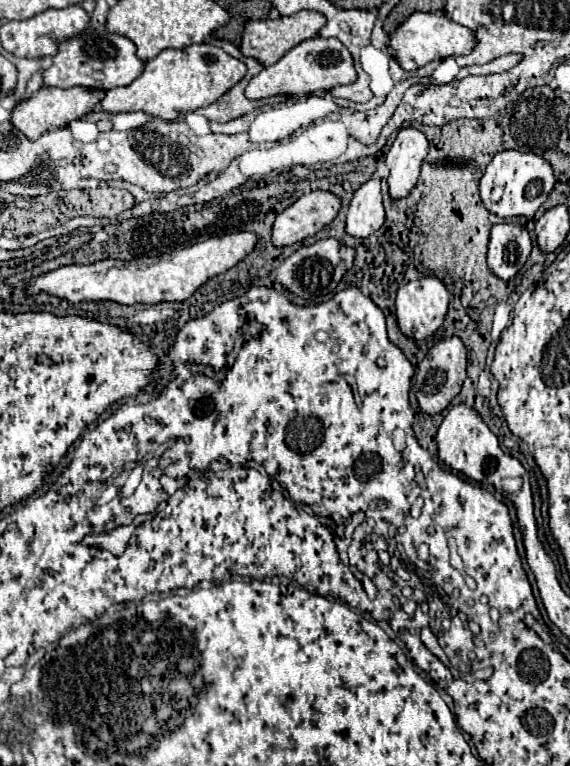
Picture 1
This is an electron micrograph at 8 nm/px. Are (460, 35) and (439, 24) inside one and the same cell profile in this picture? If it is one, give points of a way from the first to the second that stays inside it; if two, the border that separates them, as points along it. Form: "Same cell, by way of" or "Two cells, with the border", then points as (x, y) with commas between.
Same cell, by way of (448, 27)

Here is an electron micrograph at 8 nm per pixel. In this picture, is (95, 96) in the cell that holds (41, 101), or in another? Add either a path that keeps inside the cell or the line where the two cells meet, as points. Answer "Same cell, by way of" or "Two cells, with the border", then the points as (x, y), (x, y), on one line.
Same cell, by way of (68, 98)

